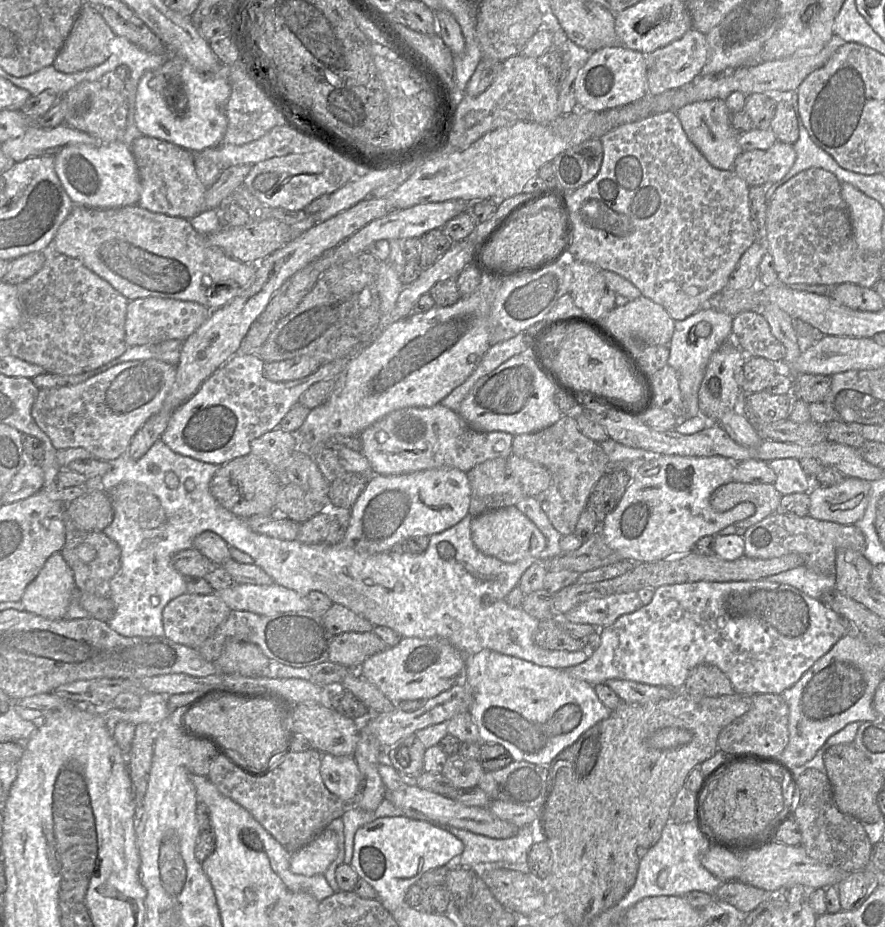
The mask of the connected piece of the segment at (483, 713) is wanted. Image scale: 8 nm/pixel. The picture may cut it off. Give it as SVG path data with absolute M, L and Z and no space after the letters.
M483 649L467 657L464 673L465 684L473 692L469 713L478 727L481 741L504 747L514 761L548 767L582 733L611 714L611 710L598 698L594 686L571 676L567 669L539 666L521 658Z

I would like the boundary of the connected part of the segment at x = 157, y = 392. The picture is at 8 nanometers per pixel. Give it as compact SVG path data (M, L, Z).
M156 357L121 362L78 384L39 389L31 414L57 451L81 447L94 459L113 461L127 451L140 427L161 409L176 377L177 366Z

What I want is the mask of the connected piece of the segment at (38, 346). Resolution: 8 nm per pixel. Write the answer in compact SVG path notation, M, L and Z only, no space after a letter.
M51 254L42 269L29 279L17 284L17 289L22 317L20 324L7 335L7 345L11 356L39 365L47 372L66 376L79 375L95 370L117 359L128 349L125 342L125 320L129 300L79 260L61 254Z

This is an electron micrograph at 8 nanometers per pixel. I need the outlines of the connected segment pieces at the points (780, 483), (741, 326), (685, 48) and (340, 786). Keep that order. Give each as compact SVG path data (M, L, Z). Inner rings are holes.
M780 458L767 462L775 472L774 487L782 495L792 493L807 493L809 491L808 476L806 476L798 459Z
M743 311L734 316L732 341L747 357L764 357L780 365L785 356L784 346L772 334L767 320L758 311Z
M691 29L681 38L645 55L648 93L659 95L690 84L705 65L709 56L706 35Z
M329 753L321 757L321 777L326 788L346 803L353 803L360 783L360 771L354 756L336 756Z

